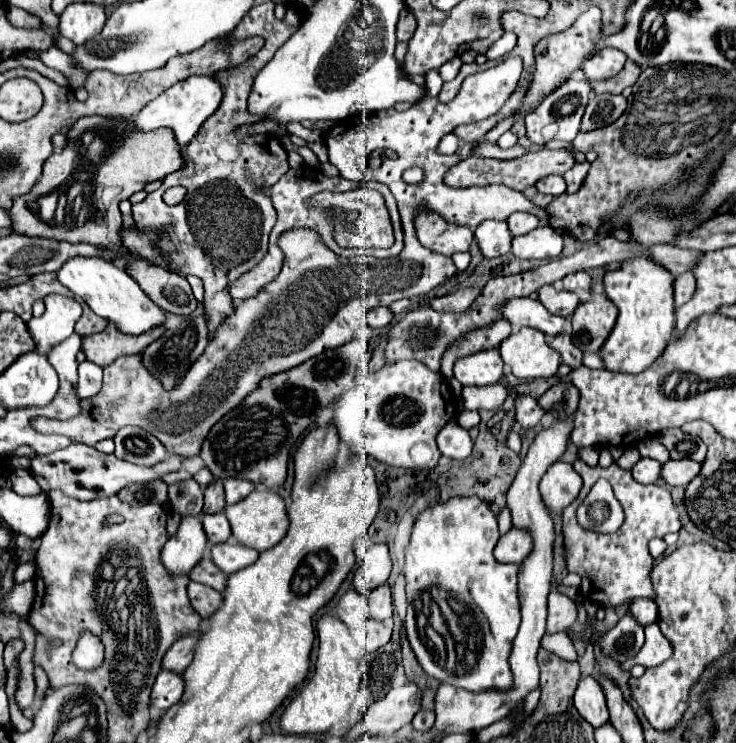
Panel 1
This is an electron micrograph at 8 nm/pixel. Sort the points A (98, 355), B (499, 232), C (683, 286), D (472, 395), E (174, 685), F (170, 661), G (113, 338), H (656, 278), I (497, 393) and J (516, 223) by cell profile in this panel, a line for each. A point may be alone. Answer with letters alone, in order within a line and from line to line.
A G
B
C
D I
E
F
H
J

